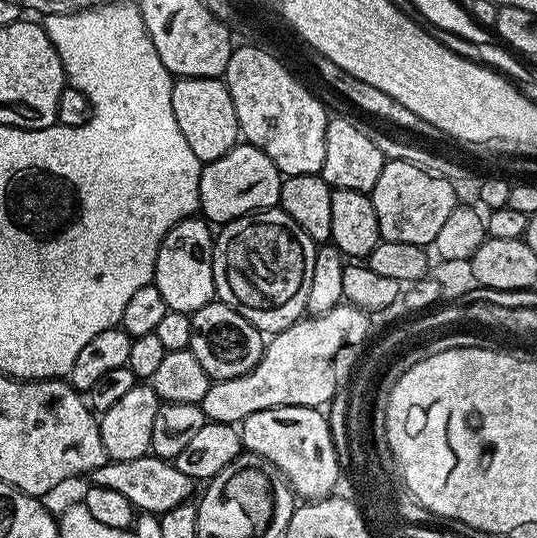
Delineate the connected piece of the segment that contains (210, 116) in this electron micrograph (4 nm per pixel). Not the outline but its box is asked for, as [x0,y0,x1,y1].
[171,78,242,165]

